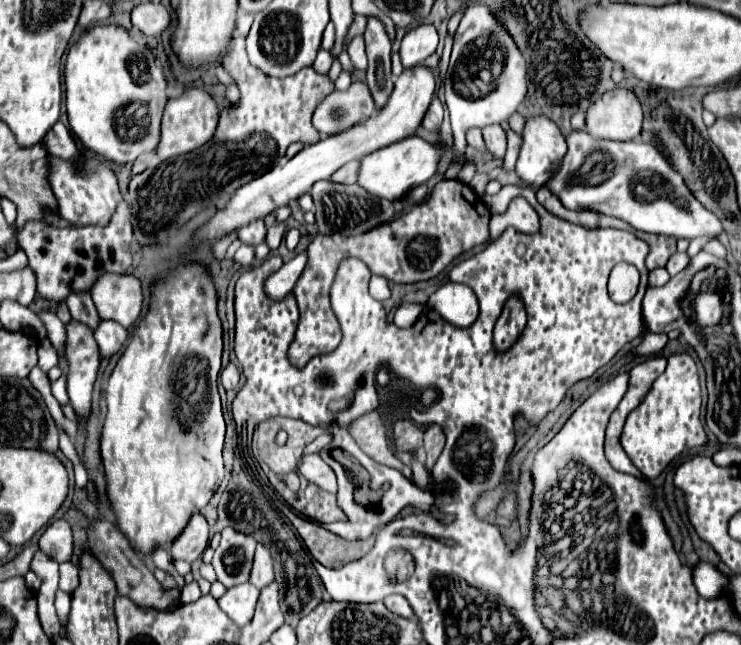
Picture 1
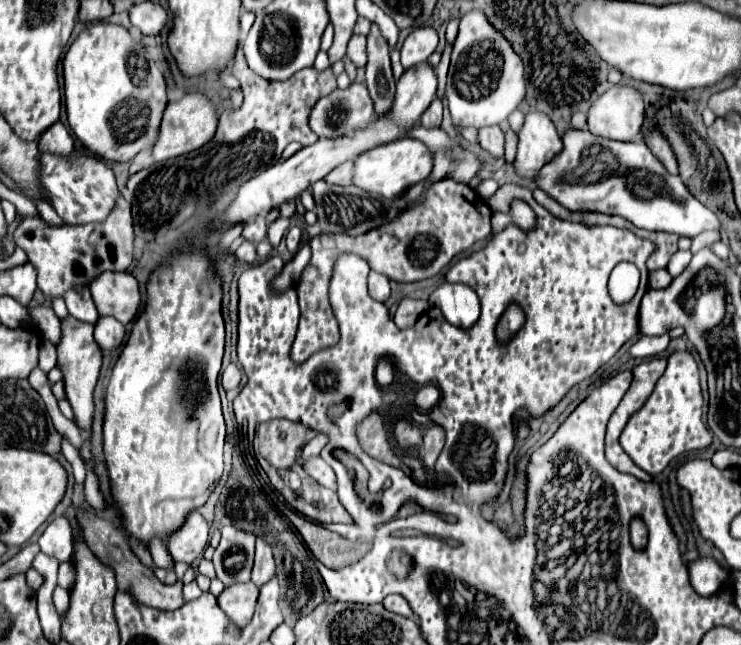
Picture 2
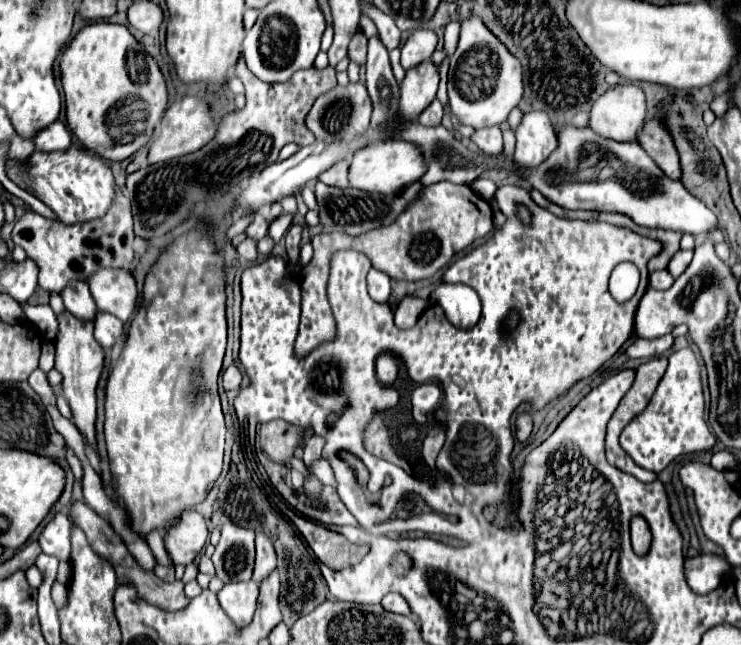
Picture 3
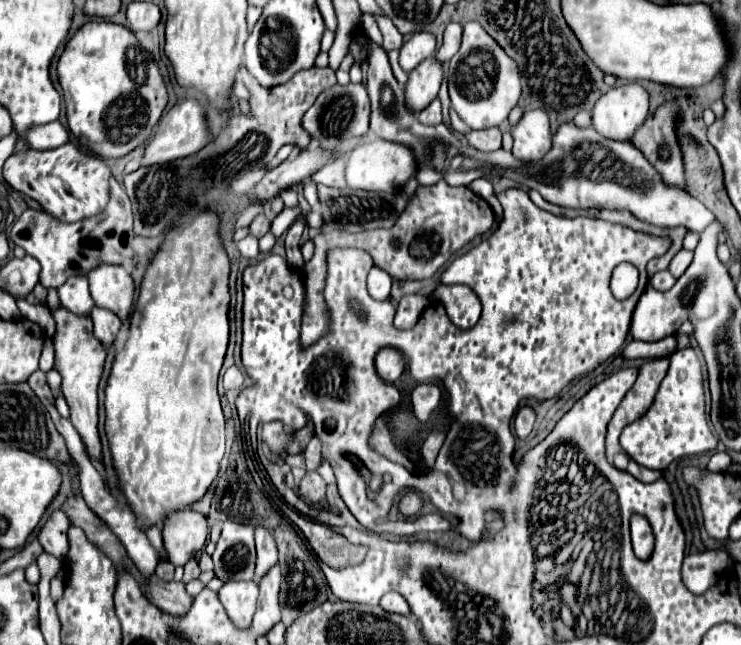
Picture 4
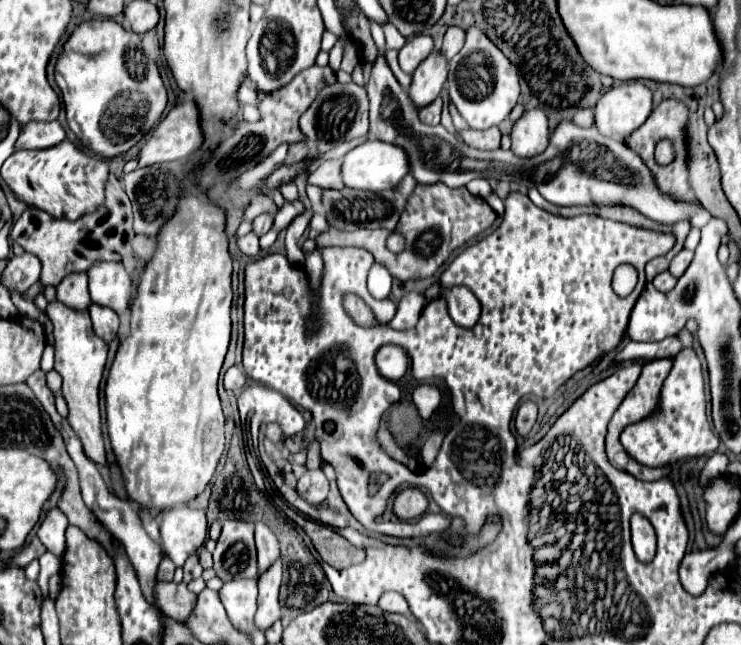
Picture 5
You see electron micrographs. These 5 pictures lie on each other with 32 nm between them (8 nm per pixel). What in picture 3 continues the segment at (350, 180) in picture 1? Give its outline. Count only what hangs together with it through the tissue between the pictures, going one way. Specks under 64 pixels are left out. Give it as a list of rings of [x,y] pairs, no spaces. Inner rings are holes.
[[[342,160],[342,162],[330,166],[328,170],[324,170],[316,180],[318,180],[318,182],[324,182],[324,184],[328,184],[328,186],[346,188],[346,186],[348,186],[348,176],[346,176],[346,172],[348,172],[348,160]]]

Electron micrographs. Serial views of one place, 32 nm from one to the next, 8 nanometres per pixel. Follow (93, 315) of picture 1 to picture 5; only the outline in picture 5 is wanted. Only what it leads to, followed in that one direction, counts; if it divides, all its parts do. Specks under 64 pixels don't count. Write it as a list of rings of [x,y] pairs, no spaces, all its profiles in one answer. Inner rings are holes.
[[[86,272],[70,274],[56,286],[56,298],[62,304],[68,304],[70,308],[88,308],[92,304],[88,294],[88,280]]]

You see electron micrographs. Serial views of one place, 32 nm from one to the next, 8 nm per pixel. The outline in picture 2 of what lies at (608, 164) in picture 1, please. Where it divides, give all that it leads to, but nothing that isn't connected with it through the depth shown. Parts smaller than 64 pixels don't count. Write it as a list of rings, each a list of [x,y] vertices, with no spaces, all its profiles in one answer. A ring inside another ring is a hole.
[[[568,128],[562,134],[562,144],[562,152],[558,152],[548,164],[544,164],[544,168],[540,168],[540,174],[534,180],[534,184],[564,208],[618,214],[638,228],[674,232],[678,236],[690,238],[708,230],[720,230],[716,214],[710,212],[700,200],[696,200],[678,176],[670,176],[666,168],[656,160],[656,156],[652,156],[644,142],[614,142],[600,136],[592,136],[590,130]]]

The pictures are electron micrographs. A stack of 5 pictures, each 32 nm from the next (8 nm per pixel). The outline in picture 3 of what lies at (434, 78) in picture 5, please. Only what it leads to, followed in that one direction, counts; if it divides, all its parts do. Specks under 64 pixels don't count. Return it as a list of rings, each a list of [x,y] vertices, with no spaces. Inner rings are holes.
[[[424,60],[416,68],[408,70],[400,84],[400,112],[408,118],[416,118],[436,98],[438,82],[440,72],[432,60]]]

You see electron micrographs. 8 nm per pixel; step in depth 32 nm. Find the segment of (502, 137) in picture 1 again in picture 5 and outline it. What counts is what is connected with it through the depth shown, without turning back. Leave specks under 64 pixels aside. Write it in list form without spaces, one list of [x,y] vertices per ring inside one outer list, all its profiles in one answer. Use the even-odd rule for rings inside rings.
[[[488,128],[488,130],[460,130],[458,136],[466,146],[478,148],[478,150],[498,150],[500,148],[500,130]]]

